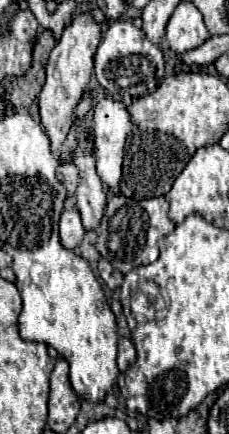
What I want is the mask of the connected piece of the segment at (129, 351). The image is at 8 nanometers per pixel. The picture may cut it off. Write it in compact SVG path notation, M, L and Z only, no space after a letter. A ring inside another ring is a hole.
M120 339L118 341L118 369L120 377L124 377L126 369L136 361L136 349L130 339Z

